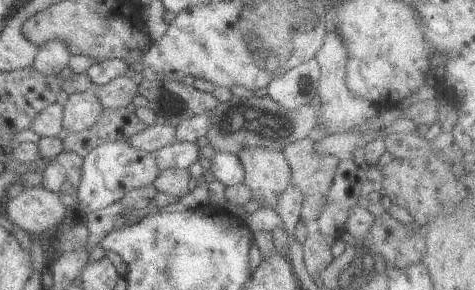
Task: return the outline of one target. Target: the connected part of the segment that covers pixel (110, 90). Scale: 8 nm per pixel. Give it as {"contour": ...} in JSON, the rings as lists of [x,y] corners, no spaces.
{"contour":[[[122,75],[106,84],[92,86],[93,93],[103,109],[125,107],[137,94],[137,84]]]}

